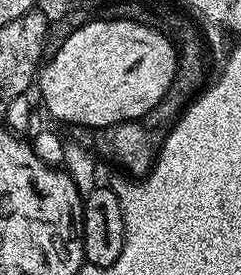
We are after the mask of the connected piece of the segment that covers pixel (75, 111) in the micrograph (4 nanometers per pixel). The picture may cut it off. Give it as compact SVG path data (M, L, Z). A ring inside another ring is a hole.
M114 19L91 20L73 29L40 67L37 89L53 119L98 130L141 118L165 98L177 71L176 45L143 20Z

